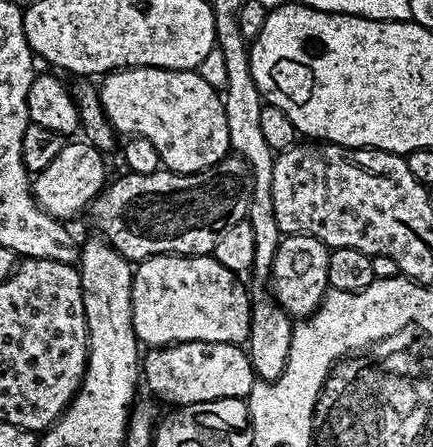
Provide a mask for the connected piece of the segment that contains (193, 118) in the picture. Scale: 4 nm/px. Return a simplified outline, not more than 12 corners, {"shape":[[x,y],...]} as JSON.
{"shape":[[197,70],[104,75],[117,134],[175,174],[230,153],[225,103]]}

